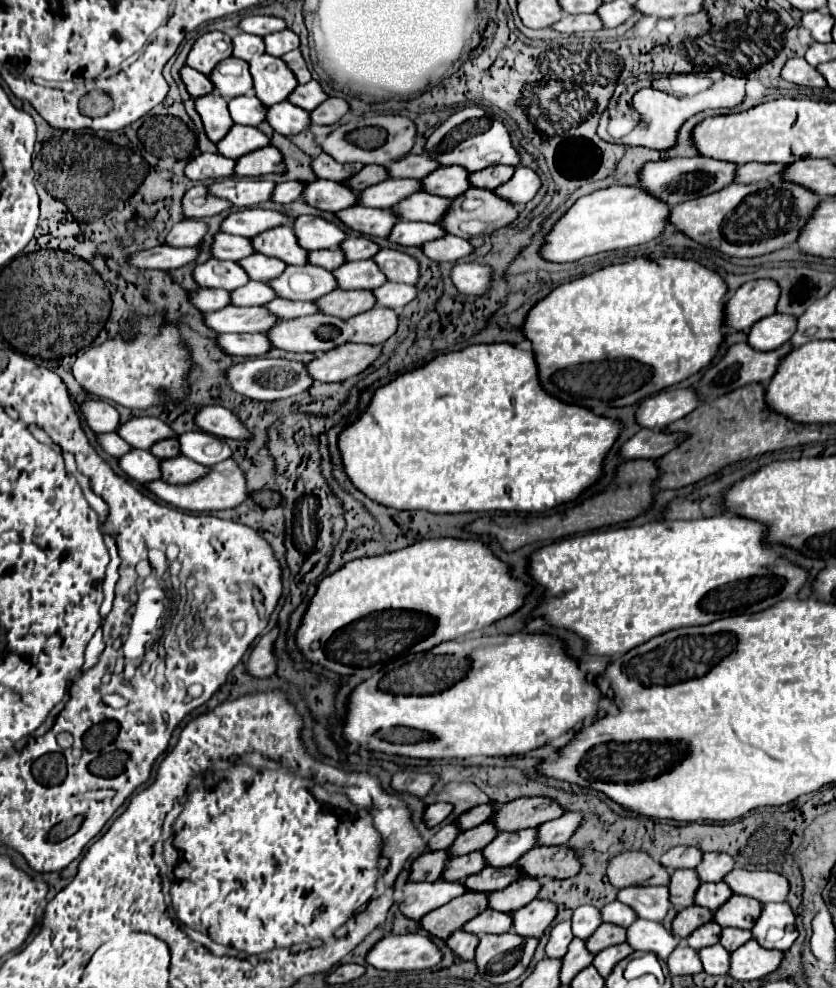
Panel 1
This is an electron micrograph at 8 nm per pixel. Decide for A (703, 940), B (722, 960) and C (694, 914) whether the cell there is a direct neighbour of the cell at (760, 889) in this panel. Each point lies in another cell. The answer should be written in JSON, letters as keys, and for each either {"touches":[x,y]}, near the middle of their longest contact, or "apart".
{"A":"apart","B":"apart","C":"apart"}

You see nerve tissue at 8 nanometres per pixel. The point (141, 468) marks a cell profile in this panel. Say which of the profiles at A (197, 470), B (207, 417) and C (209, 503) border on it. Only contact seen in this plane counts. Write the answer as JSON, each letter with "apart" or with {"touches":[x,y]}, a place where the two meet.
{"A":{"touches":[161,469]},"B":"apart","C":{"touches":[152,481]}}

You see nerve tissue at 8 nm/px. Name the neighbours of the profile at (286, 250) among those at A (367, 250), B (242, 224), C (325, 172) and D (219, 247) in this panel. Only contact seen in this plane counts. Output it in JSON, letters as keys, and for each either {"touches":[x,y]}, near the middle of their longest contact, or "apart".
{"A":"apart","B":{"touches":[270,229]},"C":"apart","D":{"touches":[253,245]}}

